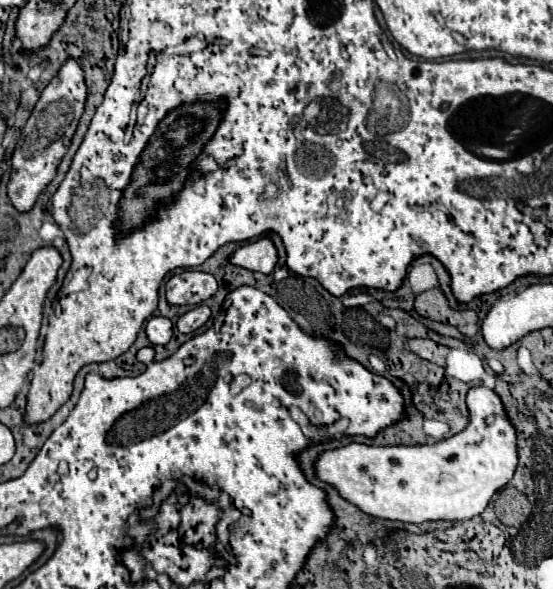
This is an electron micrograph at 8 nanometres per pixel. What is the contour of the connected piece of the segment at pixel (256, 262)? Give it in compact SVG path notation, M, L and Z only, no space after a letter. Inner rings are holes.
M262 237L254 243L248 243L240 249L236 249L234 255L230 257L230 261L238 267L244 267L250 271L260 271L260 273L268 275L274 269L278 255L276 255L272 241L268 237Z

